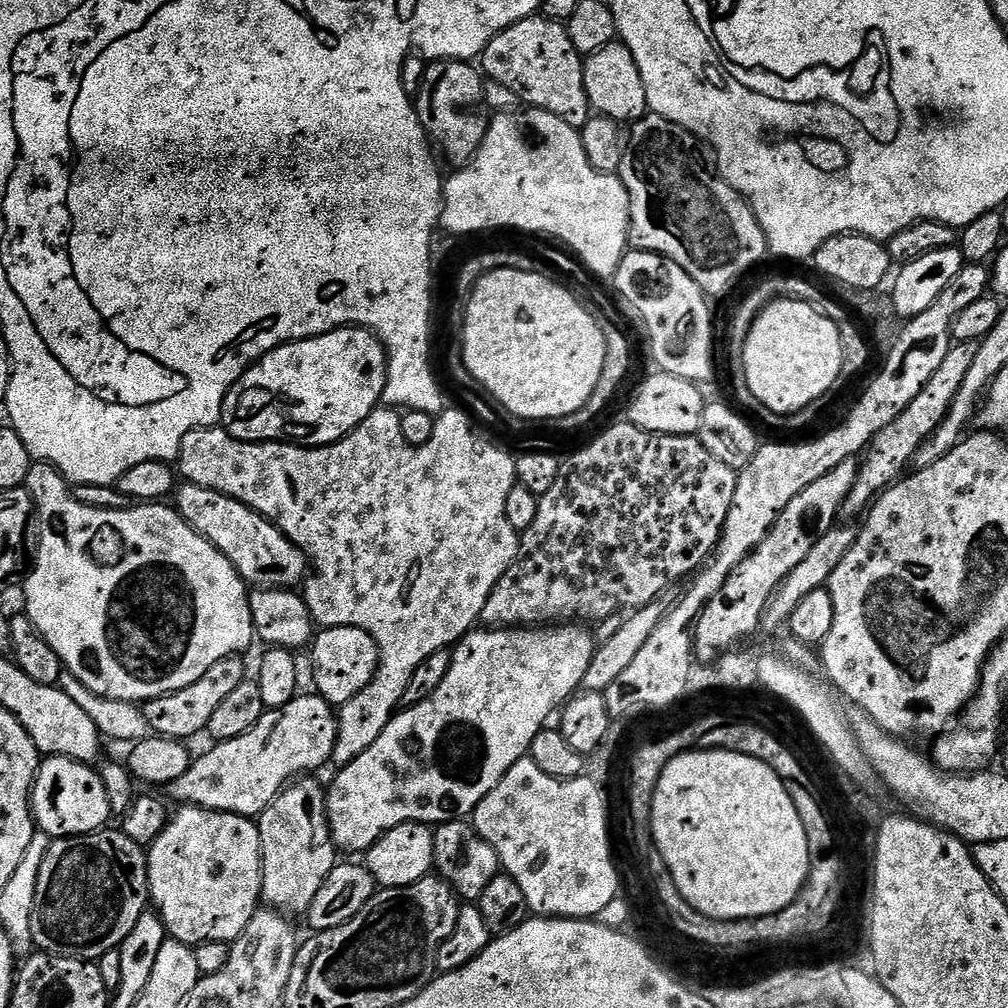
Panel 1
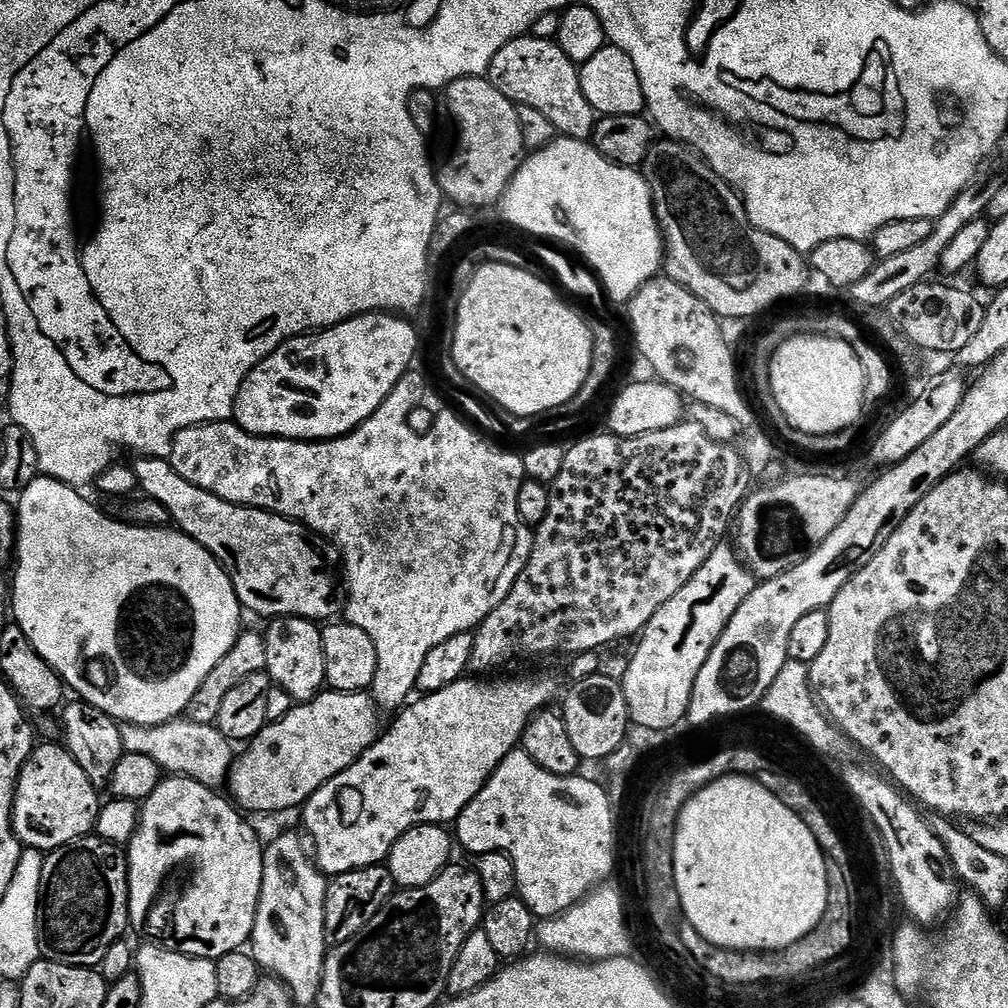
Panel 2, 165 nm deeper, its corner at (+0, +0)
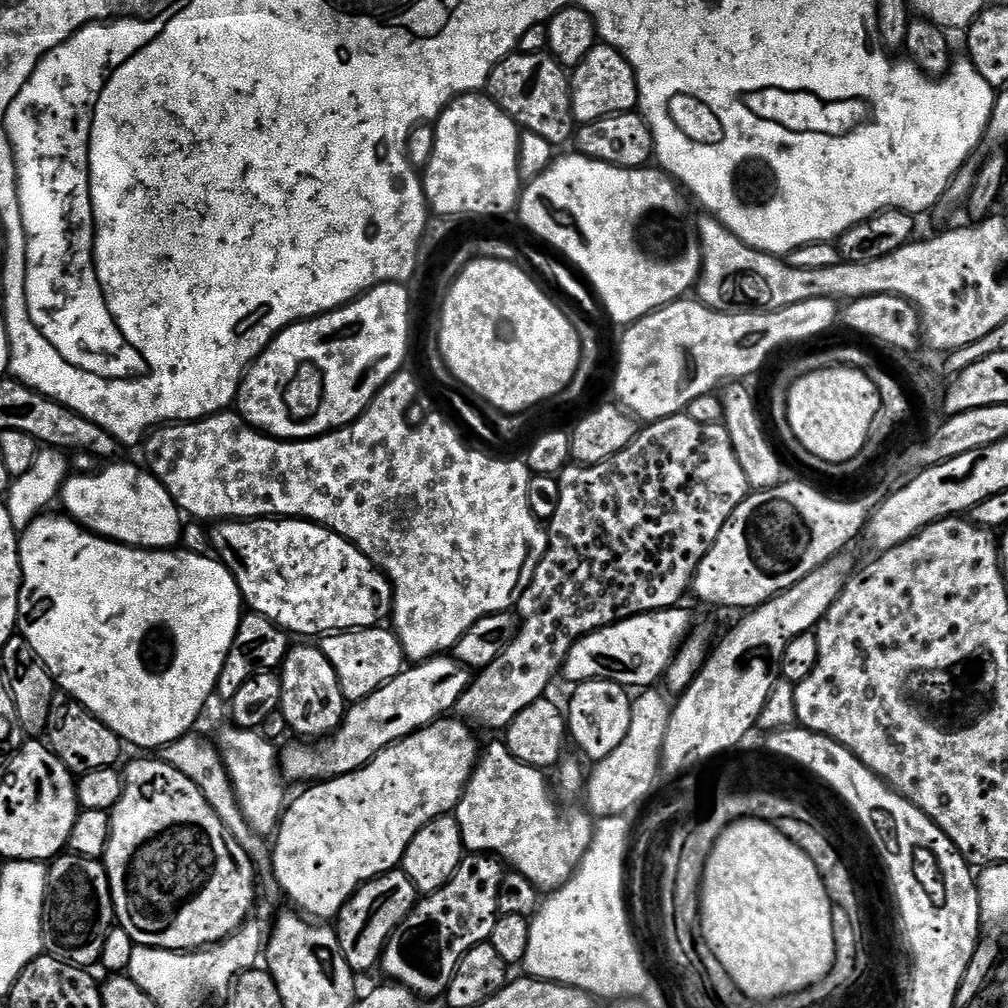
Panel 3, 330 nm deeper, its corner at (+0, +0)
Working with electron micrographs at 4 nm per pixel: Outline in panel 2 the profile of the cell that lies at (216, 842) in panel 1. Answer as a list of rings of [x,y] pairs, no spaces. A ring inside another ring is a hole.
[[[169,775],[161,779],[160,785],[139,805],[140,821],[136,826],[136,833],[132,835],[132,841],[126,845],[128,857],[128,923],[131,931],[137,932],[141,941],[156,944],[178,954],[186,954],[194,958],[216,961],[222,958],[222,954],[239,952],[251,941],[254,922],[256,921],[256,907],[260,901],[262,890],[262,870],[264,869],[265,845],[260,844],[256,832],[243,820],[241,809],[227,795],[219,796],[221,793],[215,788],[207,788],[202,782],[194,782],[185,776]]]

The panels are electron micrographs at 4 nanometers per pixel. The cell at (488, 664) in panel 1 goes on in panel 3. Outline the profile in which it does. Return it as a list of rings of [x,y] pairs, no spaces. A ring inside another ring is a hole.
[[[457,723],[456,737],[452,736],[431,736],[431,731],[421,730],[410,734],[406,738],[402,738],[398,742],[394,742],[390,746],[386,746],[386,750],[382,750],[377,756],[366,765],[365,768],[354,770],[345,776],[335,776],[333,780],[313,783],[311,786],[305,787],[304,792],[296,801],[289,803],[284,809],[284,814],[280,818],[279,825],[274,833],[276,844],[271,845],[272,850],[272,872],[276,876],[276,881],[280,883],[280,891],[285,897],[289,896],[293,900],[295,907],[299,909],[305,917],[315,918],[320,922],[331,921],[342,910],[342,906],[346,904],[349,898],[356,893],[356,889],[361,884],[365,884],[368,880],[373,880],[376,876],[381,876],[384,872],[390,872],[401,867],[404,855],[406,854],[406,846],[410,846],[410,842],[414,838],[414,834],[418,834],[418,830],[422,830],[422,826],[426,826],[434,818],[439,816],[447,816],[455,813],[460,799],[464,793],[464,787],[468,784],[468,779],[472,777],[472,772],[476,769],[478,763],[478,748],[476,752],[476,736],[471,727],[467,723]]]

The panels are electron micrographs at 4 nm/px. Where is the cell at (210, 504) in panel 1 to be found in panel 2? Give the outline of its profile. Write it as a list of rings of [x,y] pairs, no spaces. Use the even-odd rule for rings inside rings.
[[[141,456],[131,461],[136,475],[136,487],[154,502],[162,502],[170,510],[172,524],[185,532],[194,542],[198,542],[228,571],[230,582],[241,605],[263,618],[277,616],[297,616],[317,622],[328,622],[339,617],[342,612],[342,565],[340,553],[324,539],[311,532],[305,524],[288,520],[261,508],[247,508],[234,502],[226,502],[194,482],[186,482],[178,470],[174,470],[171,459],[162,456]]]

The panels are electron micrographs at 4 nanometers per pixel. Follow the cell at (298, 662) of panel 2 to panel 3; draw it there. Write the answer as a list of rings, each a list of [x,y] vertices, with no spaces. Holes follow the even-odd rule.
[[[296,642],[291,645],[283,664],[278,669],[282,698],[279,715],[297,732],[300,738],[328,738],[344,721],[346,701],[342,694],[342,686],[338,686],[338,674],[334,674],[334,666],[330,666],[330,658],[315,643]]]

